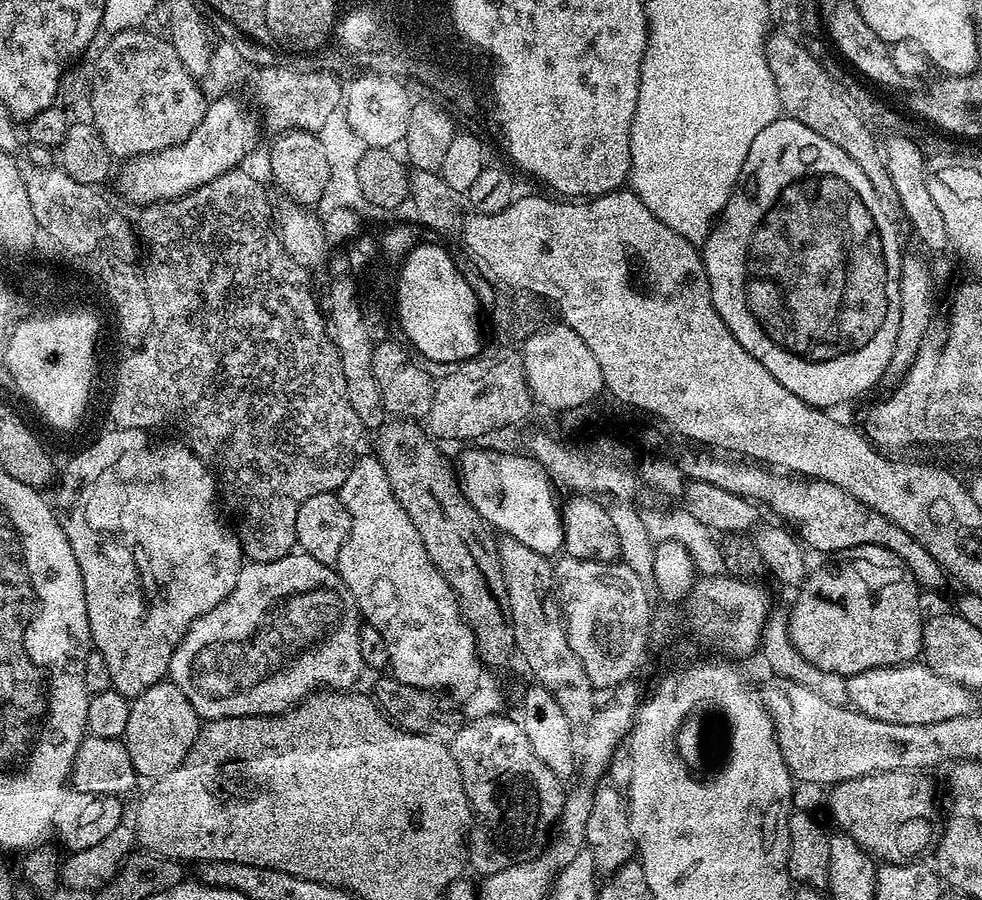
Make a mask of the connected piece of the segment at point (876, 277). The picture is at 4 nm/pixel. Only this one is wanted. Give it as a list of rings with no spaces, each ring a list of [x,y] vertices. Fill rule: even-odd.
[[[778,118],[770,122],[770,126],[763,128],[754,142],[750,142],[740,180],[718,217],[719,223],[713,227],[708,241],[702,245],[704,269],[710,282],[712,301],[734,338],[738,338],[740,345],[754,358],[758,358],[758,362],[762,362],[762,366],[766,366],[766,370],[770,370],[770,374],[774,374],[774,378],[778,378],[778,382],[782,382],[782,386],[786,386],[790,394],[802,398],[814,408],[832,410],[835,404],[844,404],[847,400],[870,391],[879,380],[885,379],[887,364],[898,335],[902,248],[899,248],[900,240],[892,229],[892,220],[888,217],[884,204],[885,201],[874,190],[874,186],[870,186],[870,178],[862,174],[862,166],[858,166],[858,162],[854,162],[854,158],[850,158],[846,150],[834,146],[834,142],[822,138],[822,134],[814,134],[814,130],[810,130],[810,126],[802,126],[802,122]]]

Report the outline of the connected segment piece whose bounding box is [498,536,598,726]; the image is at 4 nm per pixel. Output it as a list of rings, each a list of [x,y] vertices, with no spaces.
[[[504,536],[498,544],[500,561],[502,562],[502,574],[506,578],[506,590],[510,598],[510,614],[514,618],[514,638],[519,659],[524,659],[526,667],[532,671],[532,680],[541,684],[562,706],[566,718],[574,726],[586,726],[594,718],[598,711],[598,704],[592,701],[594,689],[582,662],[578,660],[578,654],[570,648],[570,642],[564,635],[564,618],[560,610],[557,597],[554,595],[554,568],[549,557],[530,550],[530,546],[522,546],[512,536]]]

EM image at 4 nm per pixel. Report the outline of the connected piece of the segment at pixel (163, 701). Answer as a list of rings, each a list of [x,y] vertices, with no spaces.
[[[171,682],[150,686],[150,690],[131,701],[131,706],[130,722],[126,722],[122,739],[137,777],[159,778],[170,774],[170,770],[184,761],[200,733],[202,721],[196,715],[194,706],[186,694],[182,694],[182,690],[178,690],[178,686]]]

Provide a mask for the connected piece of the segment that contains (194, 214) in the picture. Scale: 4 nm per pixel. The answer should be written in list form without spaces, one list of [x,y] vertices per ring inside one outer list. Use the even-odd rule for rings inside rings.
[[[233,170],[222,174],[218,178],[214,178],[214,182],[206,182],[202,186],[198,186],[191,192],[189,196],[181,196],[179,200],[163,200],[161,204],[150,204],[143,209],[144,212],[140,216],[140,236],[144,239],[144,244],[148,247],[148,265],[143,265],[142,275],[144,277],[144,285],[146,286],[146,294],[150,294],[150,314],[152,315],[152,330],[149,332],[147,338],[142,341],[142,346],[132,350],[132,353],[125,358],[120,364],[120,369],[116,372],[116,385],[112,388],[112,401],[108,404],[108,412],[112,415],[112,424],[118,428],[142,428],[145,430],[153,430],[157,428],[160,432],[173,432],[173,437],[179,438],[183,443],[187,444],[188,449],[202,463],[212,471],[212,475],[216,477],[216,483],[218,485],[218,496],[222,501],[223,507],[229,508],[232,512],[237,512],[240,515],[240,524],[244,529],[239,529],[238,536],[240,539],[240,545],[245,550],[247,555],[253,559],[259,561],[265,560],[277,560],[283,556],[289,555],[297,547],[296,543],[296,519],[298,518],[298,506],[302,506],[302,502],[306,502],[306,498],[314,498],[314,494],[322,494],[323,492],[336,492],[346,482],[346,474],[350,474],[353,464],[358,459],[358,451],[356,447],[360,444],[360,432],[365,431],[365,426],[358,418],[358,414],[354,414],[354,406],[350,406],[350,398],[346,398],[346,378],[342,374],[342,362],[340,361],[340,355],[338,350],[333,346],[332,337],[330,335],[329,325],[326,323],[326,316],[320,313],[320,304],[316,299],[318,298],[317,293],[298,292],[294,288],[302,288],[306,286],[306,278],[310,275],[309,269],[305,265],[301,264],[300,261],[295,260],[284,248],[284,244],[280,241],[278,235],[277,225],[274,223],[274,208],[272,212],[272,204],[268,201],[268,196],[264,193],[264,188],[251,176],[250,173],[244,172],[245,170]],[[284,330],[292,330],[292,342],[290,346],[283,348],[280,346],[280,334],[276,332],[282,332]]]

